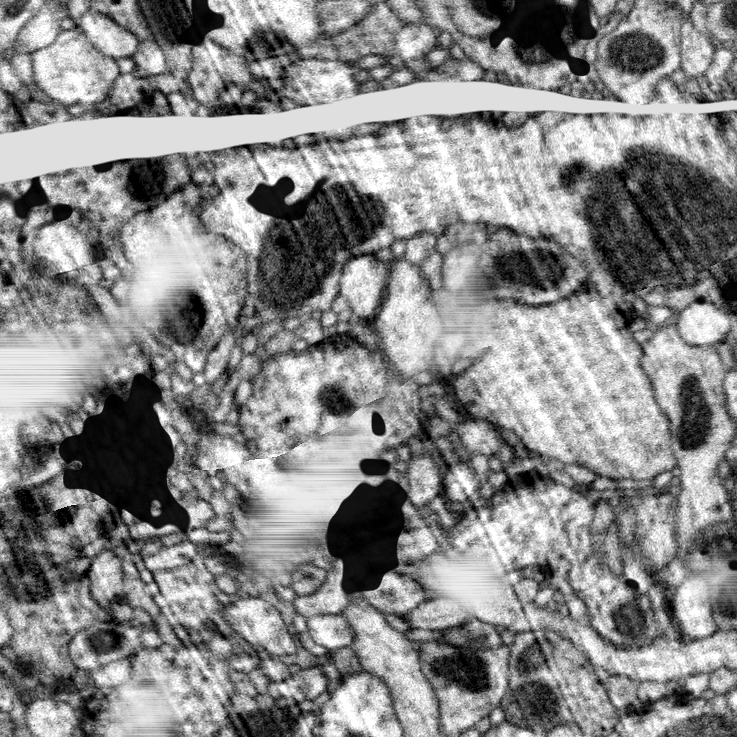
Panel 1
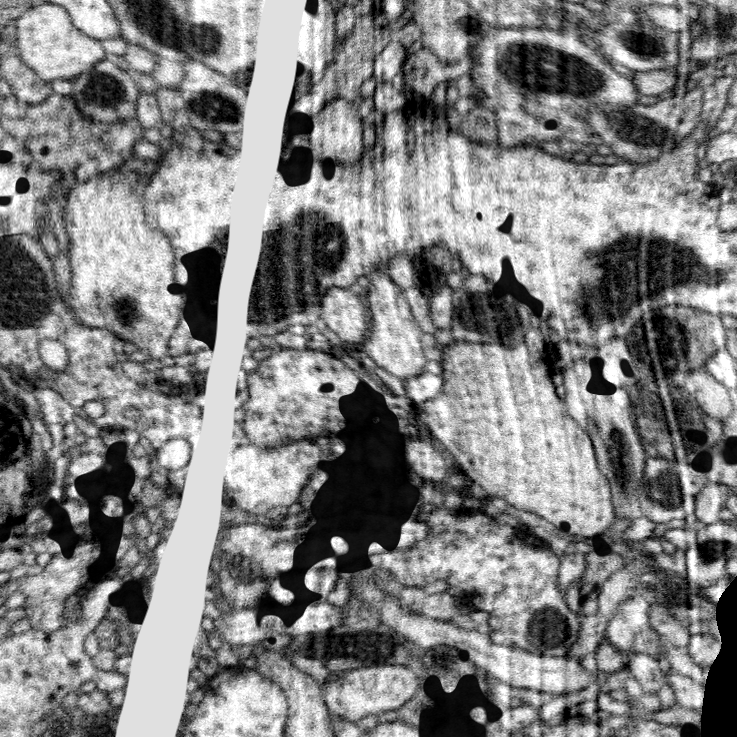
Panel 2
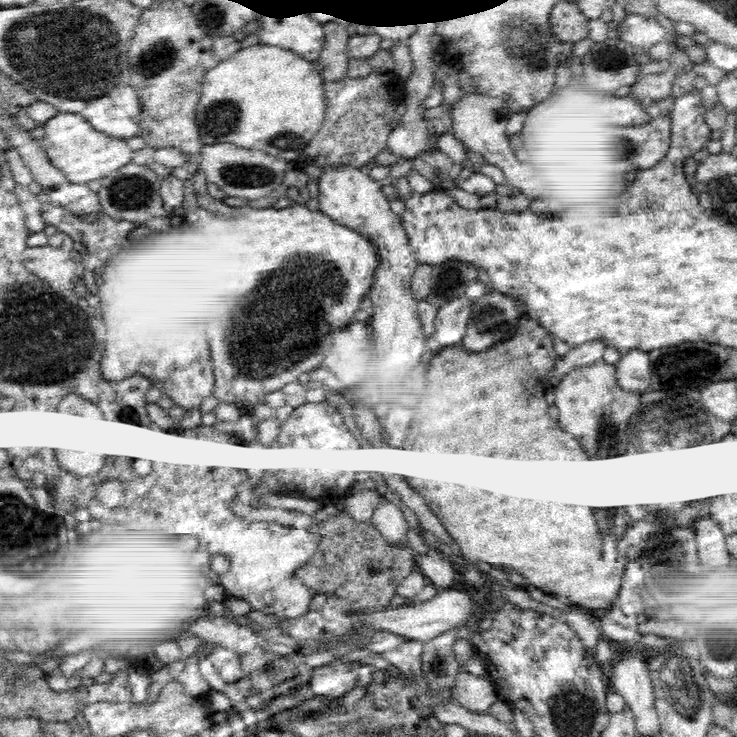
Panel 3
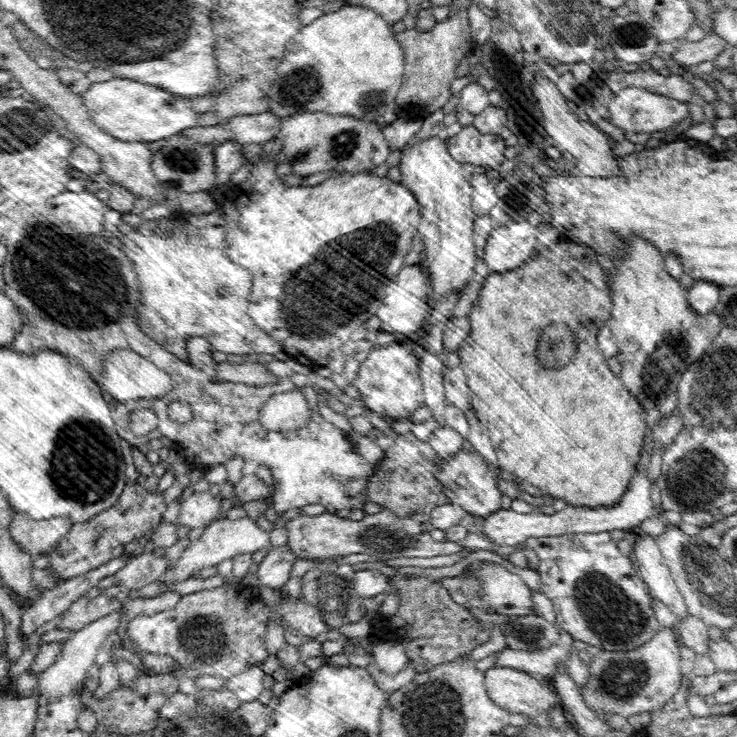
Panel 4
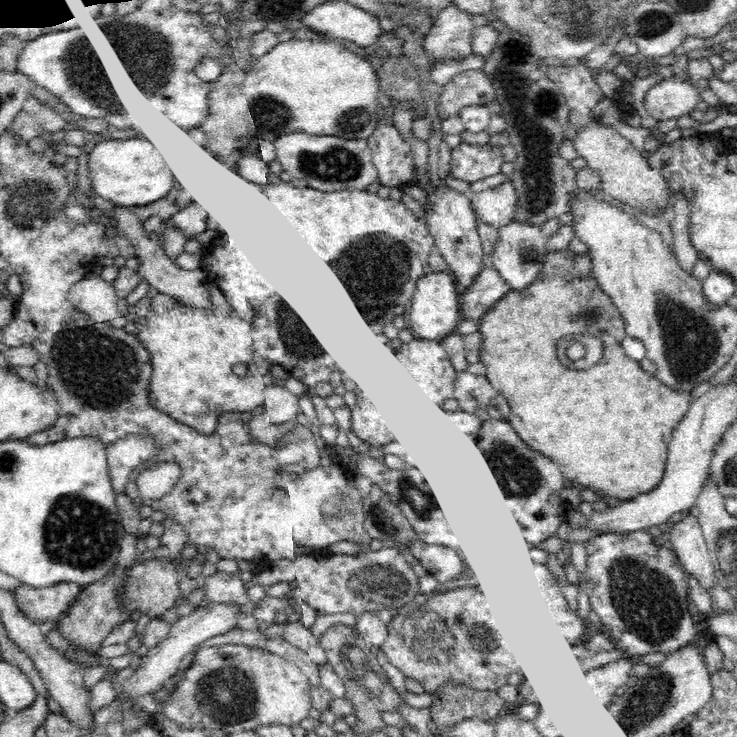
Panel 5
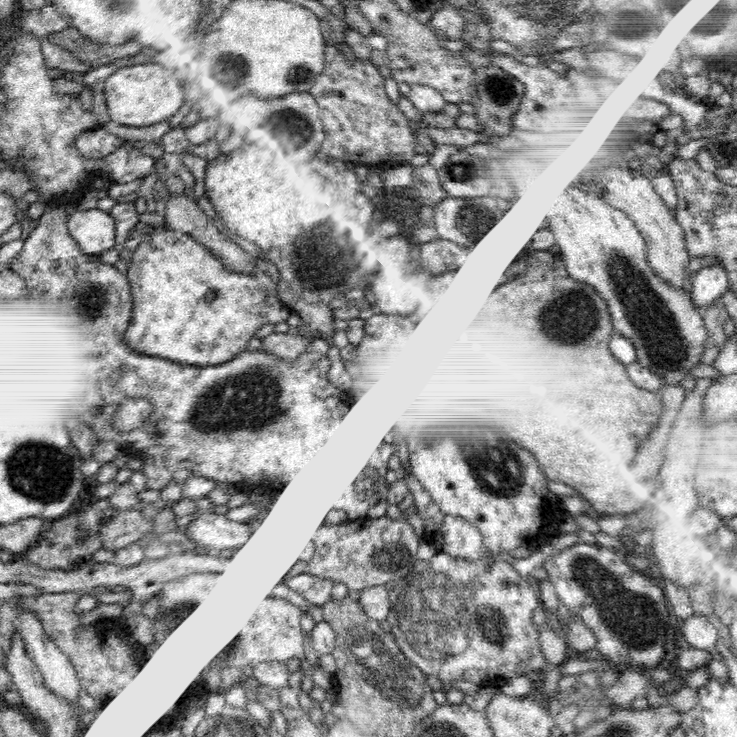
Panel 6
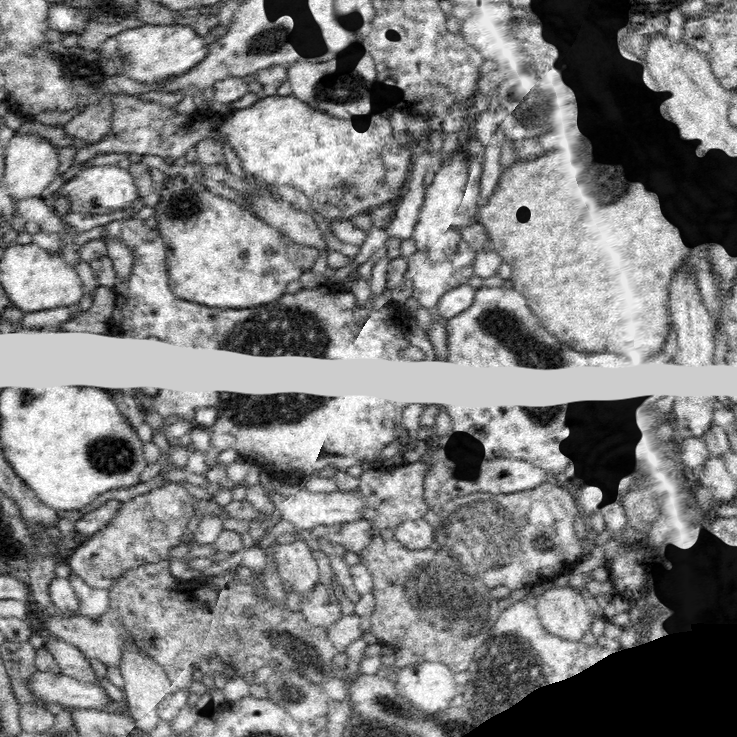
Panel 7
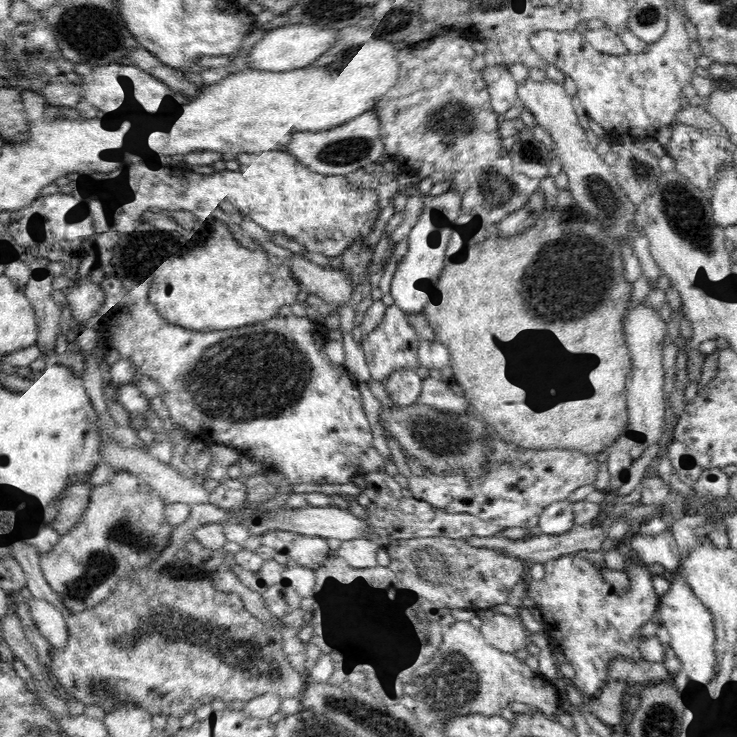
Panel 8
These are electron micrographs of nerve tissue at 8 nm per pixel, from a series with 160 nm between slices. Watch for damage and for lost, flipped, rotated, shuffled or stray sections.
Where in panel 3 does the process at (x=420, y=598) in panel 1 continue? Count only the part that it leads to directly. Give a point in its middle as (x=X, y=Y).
(x=334, y=680)

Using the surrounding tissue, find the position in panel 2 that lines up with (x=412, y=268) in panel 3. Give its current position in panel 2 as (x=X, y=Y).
(x=394, y=232)

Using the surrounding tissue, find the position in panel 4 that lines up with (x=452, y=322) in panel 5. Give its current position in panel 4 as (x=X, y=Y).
(x=424, y=306)

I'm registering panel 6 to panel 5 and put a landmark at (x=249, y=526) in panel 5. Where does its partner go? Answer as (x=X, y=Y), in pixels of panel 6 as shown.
(x=236, y=461)

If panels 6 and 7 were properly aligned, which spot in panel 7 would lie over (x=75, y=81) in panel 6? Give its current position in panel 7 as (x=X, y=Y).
(x=84, y=43)

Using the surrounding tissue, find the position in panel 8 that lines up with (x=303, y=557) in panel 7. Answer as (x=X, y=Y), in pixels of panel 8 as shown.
(x=254, y=569)

